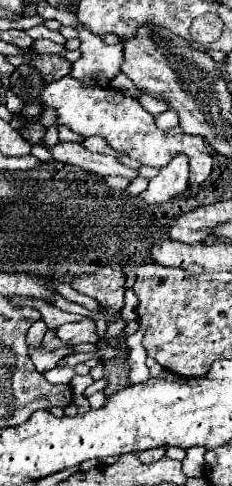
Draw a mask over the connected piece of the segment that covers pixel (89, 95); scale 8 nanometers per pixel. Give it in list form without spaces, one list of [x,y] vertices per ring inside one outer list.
[[[64,76],[56,82],[50,82],[40,96],[44,108],[52,106],[58,112],[57,127],[68,126],[83,137],[102,136],[114,150],[128,154],[130,158],[162,168],[174,154],[184,152],[190,158],[190,184],[202,184],[212,170],[212,154],[206,146],[206,140],[186,134],[182,128],[160,130],[154,124],[154,116],[146,112],[136,98],[130,98],[114,88],[100,86],[84,86],[72,76]]]

